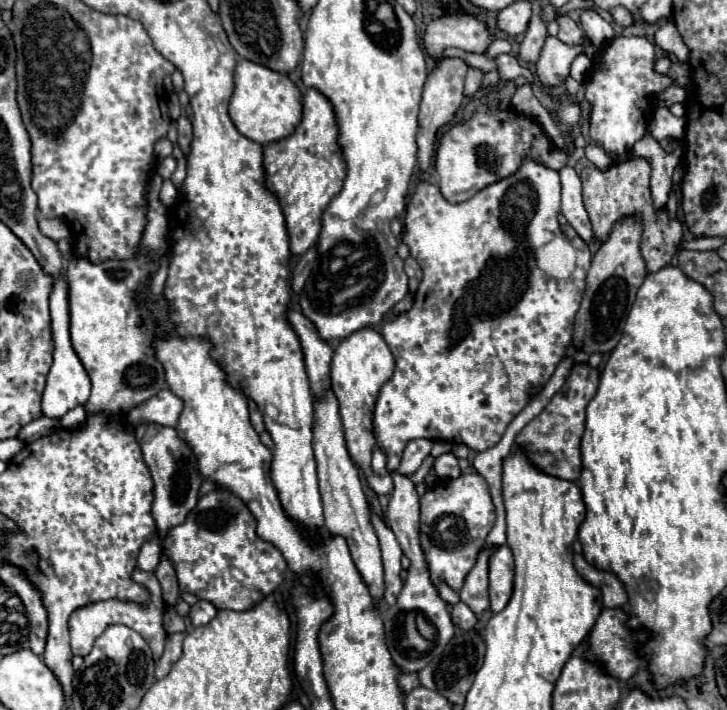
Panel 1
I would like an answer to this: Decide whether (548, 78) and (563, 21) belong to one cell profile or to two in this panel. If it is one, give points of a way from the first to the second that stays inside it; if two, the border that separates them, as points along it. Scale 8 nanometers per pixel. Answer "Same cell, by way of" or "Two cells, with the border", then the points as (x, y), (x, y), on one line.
Two cells, with the border (556, 37), (565, 44), (575, 45), (582, 41), (584, 33)

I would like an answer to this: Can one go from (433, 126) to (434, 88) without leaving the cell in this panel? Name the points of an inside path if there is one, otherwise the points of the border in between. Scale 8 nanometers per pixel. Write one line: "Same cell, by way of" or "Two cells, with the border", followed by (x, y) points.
Same cell, by way of (438, 107)

